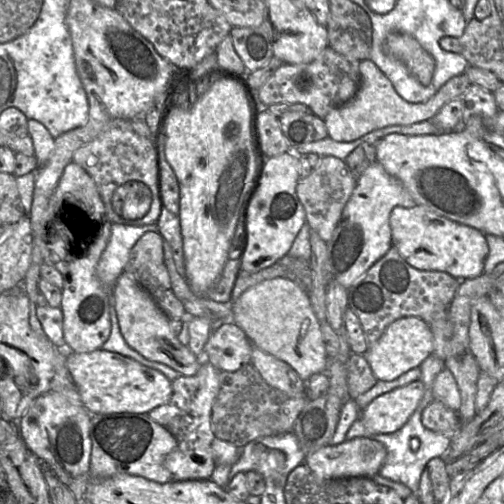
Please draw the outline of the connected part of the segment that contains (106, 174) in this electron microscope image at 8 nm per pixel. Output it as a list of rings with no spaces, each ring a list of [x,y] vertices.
[[[114,119],[95,139],[74,152],[72,161],[93,179],[111,223],[133,226],[156,223],[162,209],[156,142],[136,133],[131,121]]]

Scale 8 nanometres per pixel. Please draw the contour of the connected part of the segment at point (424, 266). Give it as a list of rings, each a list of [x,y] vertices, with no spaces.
[[[394,207],[390,213],[392,246],[412,267],[423,271],[445,272],[458,280],[476,278],[484,273],[489,247],[481,231],[438,215],[428,208]]]

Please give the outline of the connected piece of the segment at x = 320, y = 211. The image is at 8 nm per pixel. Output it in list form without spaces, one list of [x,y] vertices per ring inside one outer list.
[[[333,156],[321,157],[315,170],[309,176],[299,179],[296,193],[305,209],[306,223],[310,231],[317,232],[324,241],[330,240],[356,181],[357,177],[350,172],[345,162]]]

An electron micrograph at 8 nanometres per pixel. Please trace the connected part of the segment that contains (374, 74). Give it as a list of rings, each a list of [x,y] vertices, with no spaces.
[[[360,61],[359,72],[361,76],[360,87],[354,97],[332,109],[323,118],[328,138],[337,142],[351,142],[387,126],[411,125],[430,120],[443,105],[462,97],[467,88],[472,85],[466,73],[463,73],[448,80],[426,102],[409,103],[396,92],[391,81],[372,61]]]

